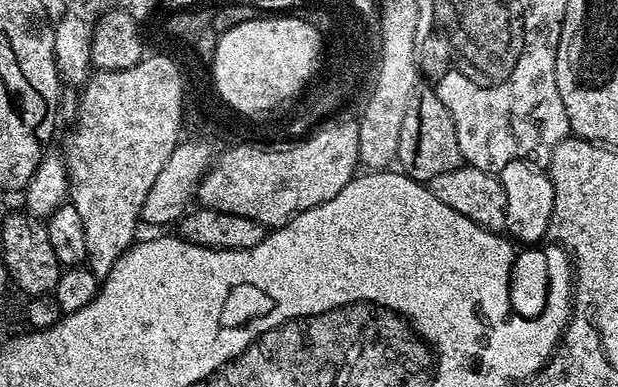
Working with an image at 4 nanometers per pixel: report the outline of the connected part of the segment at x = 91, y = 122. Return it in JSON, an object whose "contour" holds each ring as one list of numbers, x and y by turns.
{"contour":[[145,55,137,65,127,70,100,70,94,72,79,93,79,106,77,117,81,120,81,126,70,135,65,141,65,153,63,152,64,166,68,173,69,191,68,200,79,211,79,216,83,219,83,231,87,231,87,255,85,256,87,268,99,279,104,279,111,271,111,267,128,251,130,245,134,244,138,236,137,225,141,221,141,208,143,199,147,199,147,191,155,183,157,171,161,168,162,162,169,156,169,151,173,148,174,137,177,133,178,109,180,100,183,96,180,94,180,82,177,80,176,69,169,61,165,61,161,55]]}

